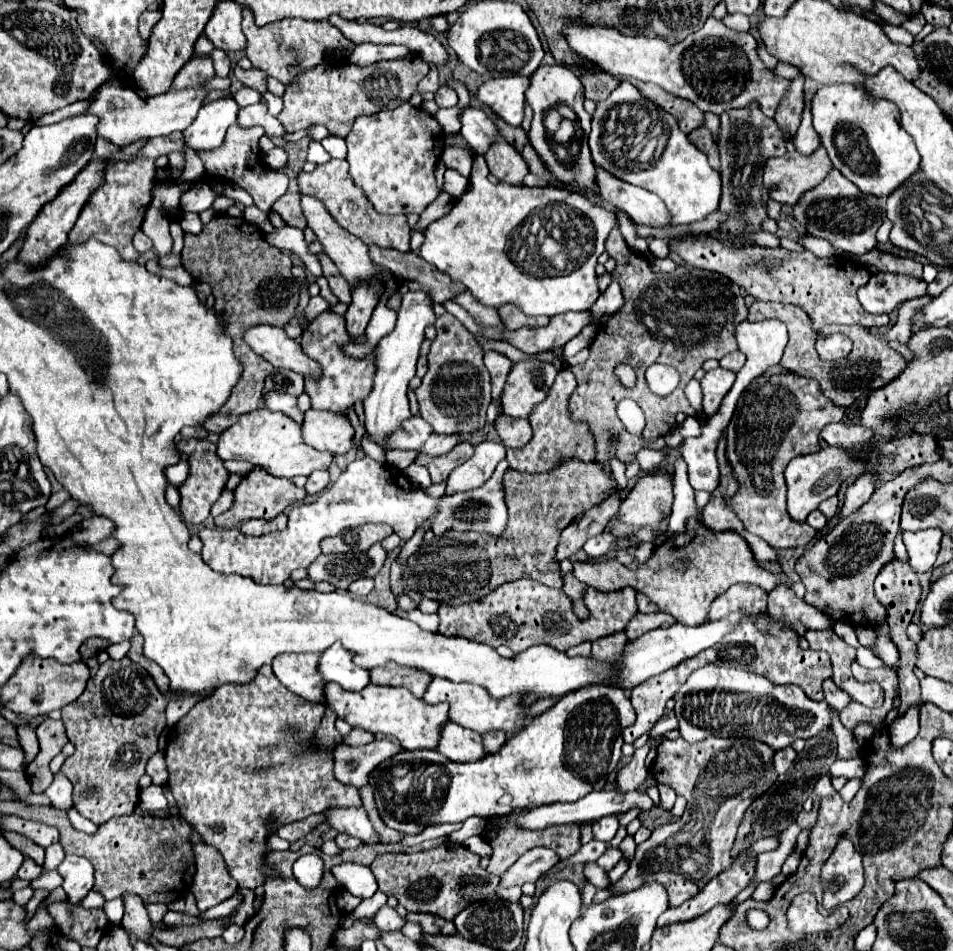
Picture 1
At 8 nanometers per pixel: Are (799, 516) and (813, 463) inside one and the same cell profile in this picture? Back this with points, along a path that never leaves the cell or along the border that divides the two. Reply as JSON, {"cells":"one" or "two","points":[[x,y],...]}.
{"cells":"one","points":[[795,499],[805,484]]}

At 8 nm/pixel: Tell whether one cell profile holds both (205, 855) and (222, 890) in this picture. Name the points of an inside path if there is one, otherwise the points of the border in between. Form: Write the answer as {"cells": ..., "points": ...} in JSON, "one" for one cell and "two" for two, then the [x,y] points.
{"cells":"one","points":[[212,875],[220,881]]}

